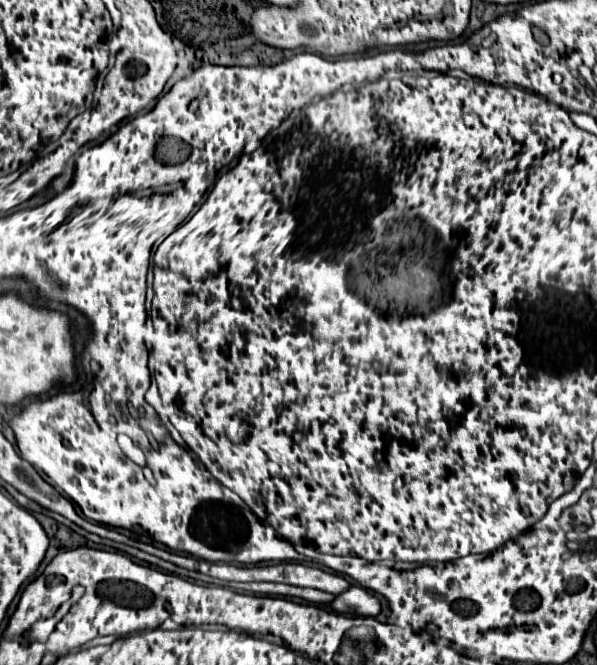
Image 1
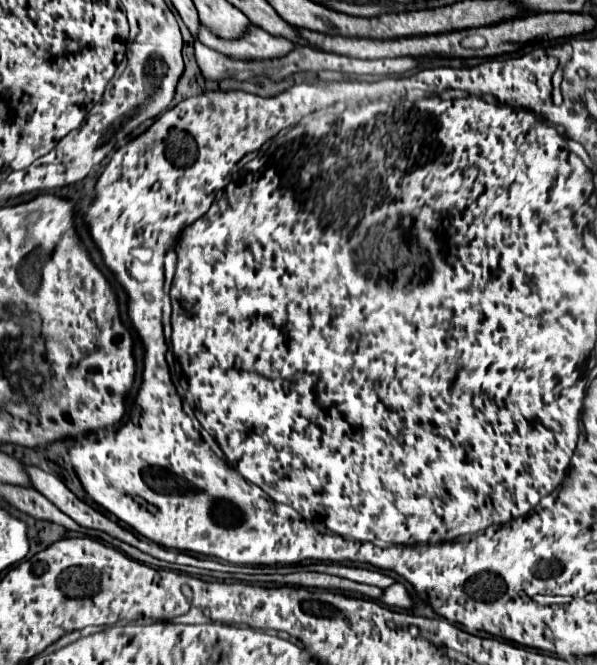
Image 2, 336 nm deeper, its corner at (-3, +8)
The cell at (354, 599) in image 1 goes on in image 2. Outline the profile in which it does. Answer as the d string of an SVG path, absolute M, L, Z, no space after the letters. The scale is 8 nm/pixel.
M399 582L385 588L385 592L381 596L381 602L391 606L391 608L411 608L413 606L413 600L411 600L407 588L403 584L399 584Z

